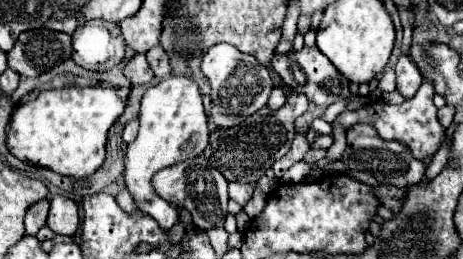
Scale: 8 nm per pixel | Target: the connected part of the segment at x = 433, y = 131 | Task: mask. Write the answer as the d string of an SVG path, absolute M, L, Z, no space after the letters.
M424 80L422 86L418 88L416 96L410 98L408 102L402 102L400 106L390 106L390 104L380 100L380 102L374 102L374 104L366 104L362 110L356 110L356 112L342 112L338 118L344 124L344 128L350 128L358 122L372 124L378 130L378 134L382 134L382 138L402 142L414 154L416 160L424 160L426 156L436 154L436 150L440 148L440 144L446 138L444 128L440 126L440 122L436 118L438 108L434 106L432 96L434 96L434 86L432 86L430 80Z

